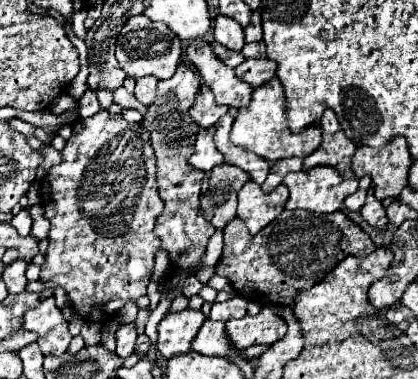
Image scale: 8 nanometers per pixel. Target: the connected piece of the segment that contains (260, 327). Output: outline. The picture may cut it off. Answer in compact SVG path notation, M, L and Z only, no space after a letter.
M263 307L257 315L245 315L241 319L227 321L227 335L235 343L237 349L245 349L249 345L273 345L283 339L287 331L287 323L273 311L273 307Z

